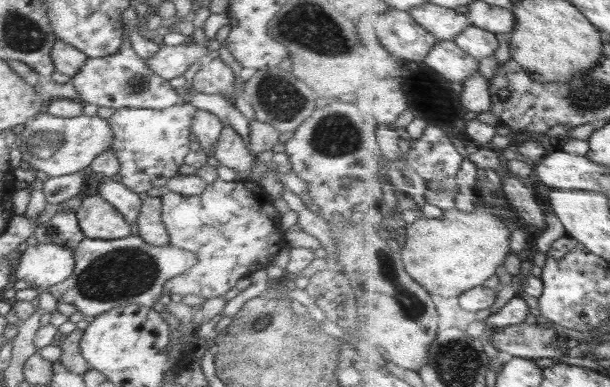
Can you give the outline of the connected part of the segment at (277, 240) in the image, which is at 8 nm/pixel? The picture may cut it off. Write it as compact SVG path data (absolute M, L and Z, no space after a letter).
M217 178L213 183L207 184L205 186L205 189L203 193L200 195L195 196L183 196L180 194L177 194L175 192L165 191L163 193L163 196L160 197L162 200L162 222L164 223L164 226L166 227L167 233L169 234L169 244L173 247L178 247L179 249L187 250L191 253L194 253L196 255L197 261L196 264L191 267L191 269L188 269L184 274L176 275L175 277L172 277L171 279L168 279L163 284L163 289L165 293L169 294L170 296L173 295L173 293L177 293L177 295L199 295L199 297L203 297L203 299L213 299L213 297L222 297L229 291L231 288L234 287L235 283L239 281L239 279L244 278L246 276L249 276L253 271L257 271L257 269L265 269L269 265L271 265L275 255L283 249L283 247L287 247L288 243L284 240L284 232L285 230L281 227L281 215L277 210L275 210L275 199L265 191L265 189L258 183L255 183L254 181L247 180L247 179L241 179L239 181L223 181L221 178Z

